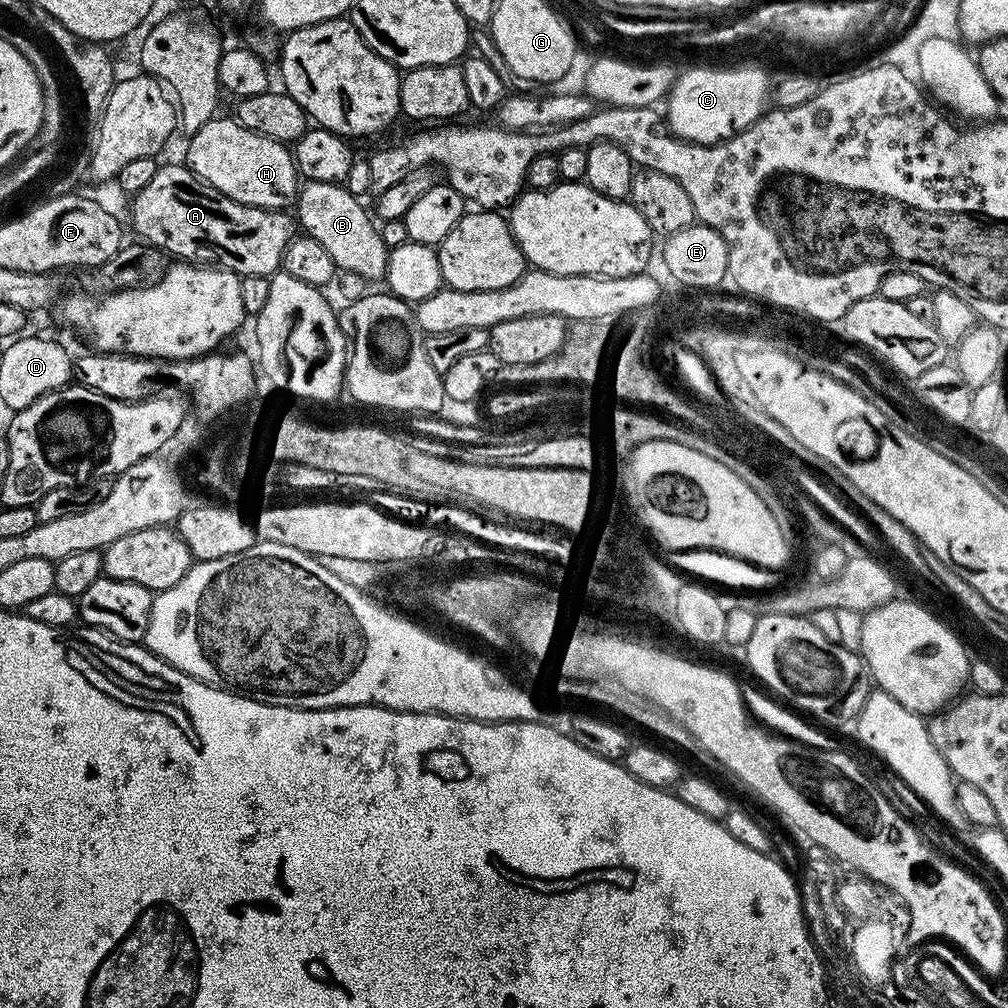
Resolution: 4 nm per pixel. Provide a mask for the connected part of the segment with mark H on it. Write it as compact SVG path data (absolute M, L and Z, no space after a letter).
M213 118L191 133L186 166L193 177L239 204L251 208L287 209L295 201L302 184L291 151L269 136L246 130L234 118L220 119Z

